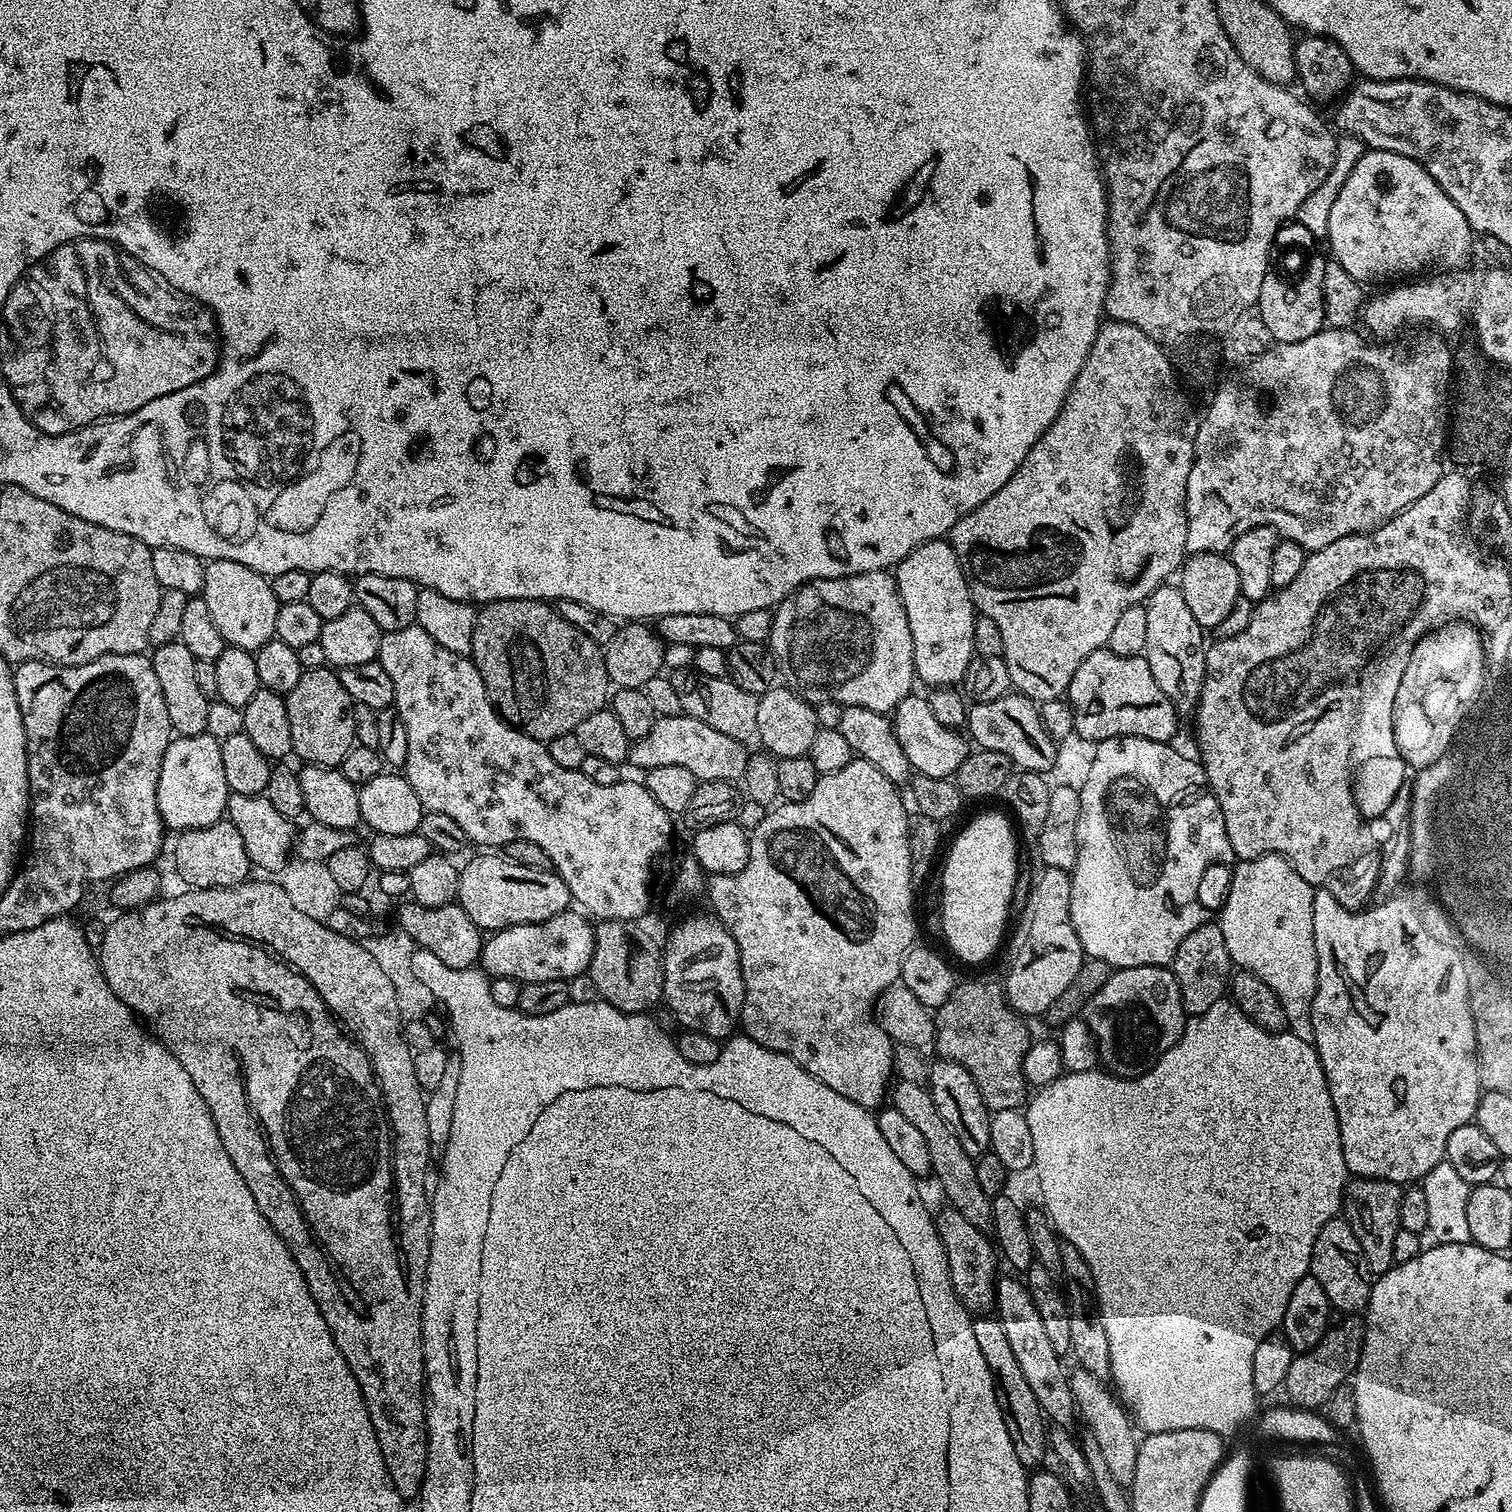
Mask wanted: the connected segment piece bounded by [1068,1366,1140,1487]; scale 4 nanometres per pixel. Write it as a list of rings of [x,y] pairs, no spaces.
[[[1076,1366],[1068,1372],[1070,1390],[1073,1391],[1073,1400],[1079,1419],[1084,1419],[1087,1431],[1094,1434],[1094,1439],[1101,1447],[1102,1458],[1110,1469],[1110,1474],[1118,1480],[1119,1484],[1129,1487],[1134,1478],[1134,1469],[1137,1466],[1139,1437],[1137,1425],[1134,1423],[1127,1407],[1122,1403],[1115,1391],[1108,1390],[1109,1385],[1090,1370]]]

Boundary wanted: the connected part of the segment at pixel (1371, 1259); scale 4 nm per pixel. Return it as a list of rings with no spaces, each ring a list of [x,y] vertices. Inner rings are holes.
[[[1349,1179],[1344,1190],[1342,1205],[1343,1219],[1348,1221],[1350,1230],[1354,1230],[1354,1238],[1362,1246],[1362,1254],[1368,1263],[1368,1269],[1374,1274],[1386,1274],[1393,1268],[1394,1234],[1400,1229],[1399,1210],[1405,1189],[1394,1182],[1385,1180]]]

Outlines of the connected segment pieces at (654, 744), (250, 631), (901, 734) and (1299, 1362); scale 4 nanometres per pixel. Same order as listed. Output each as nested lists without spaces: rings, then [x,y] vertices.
[[[657,716],[654,726],[642,738],[631,741],[627,763],[639,770],[647,770],[654,766],[686,766],[697,781],[726,780],[736,782],[747,770],[750,757],[749,750],[739,740],[730,738],[730,734],[722,734],[714,730],[714,726],[706,726],[706,722],[698,722],[693,716]]]
[[[209,560],[205,563],[204,573],[206,582],[202,595],[206,606],[210,606],[210,618],[214,618],[214,626],[218,626],[225,645],[255,653],[257,648],[275,637],[274,618],[278,618],[281,605],[274,598],[269,577],[233,560]]]
[[[913,694],[902,698],[890,719],[896,731],[898,746],[902,746],[906,758],[919,775],[944,780],[955,777],[958,766],[962,766],[969,754],[969,741],[959,731],[942,726],[942,722],[930,714],[930,706],[923,695]]]
[[[1345,1315],[1342,1323],[1331,1325],[1322,1342],[1318,1342],[1318,1346],[1293,1355],[1282,1389],[1283,1395],[1288,1395],[1287,1403],[1302,1409],[1323,1409],[1330,1394],[1334,1394],[1338,1386],[1351,1381],[1360,1361],[1363,1345],[1364,1321],[1359,1315]]]

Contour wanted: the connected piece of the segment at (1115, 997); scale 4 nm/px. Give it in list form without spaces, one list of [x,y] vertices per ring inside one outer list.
[[[1143,964],[1113,971],[1106,986],[1088,1001],[1086,1019],[1099,1059],[1109,1064],[1111,1075],[1133,1080],[1178,1042],[1184,1033],[1186,1013],[1171,967]]]

